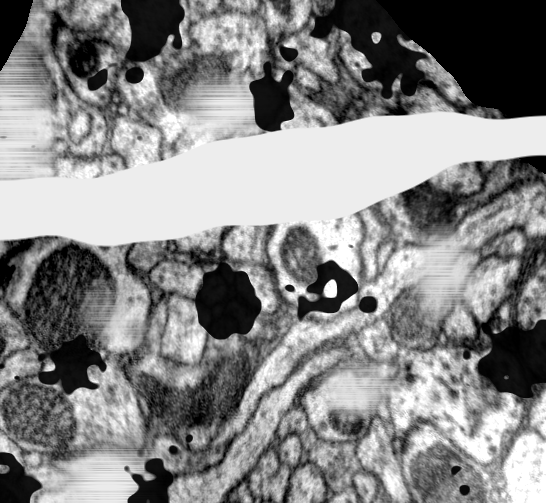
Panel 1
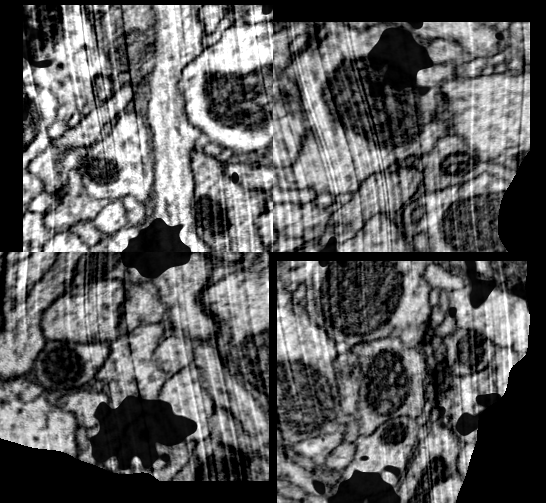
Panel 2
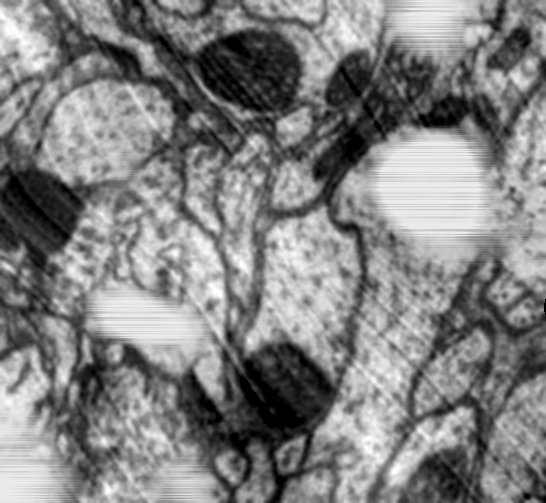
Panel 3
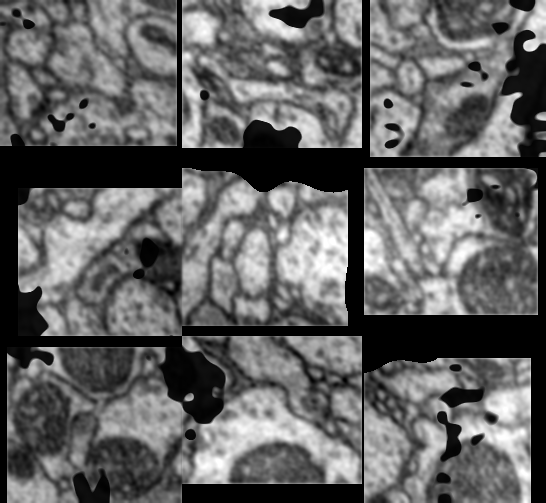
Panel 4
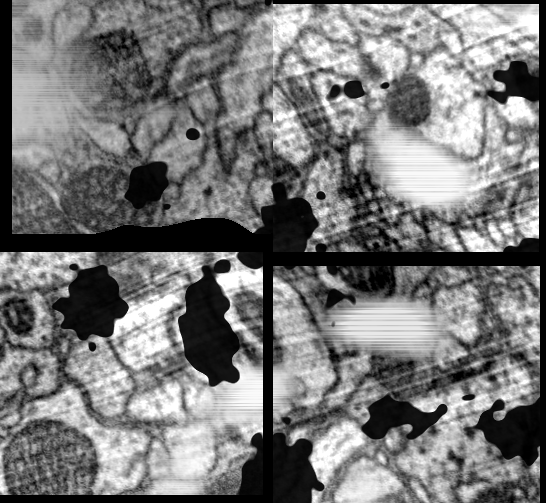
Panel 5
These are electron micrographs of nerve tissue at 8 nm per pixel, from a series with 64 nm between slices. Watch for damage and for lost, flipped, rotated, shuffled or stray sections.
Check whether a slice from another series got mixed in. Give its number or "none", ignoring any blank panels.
3

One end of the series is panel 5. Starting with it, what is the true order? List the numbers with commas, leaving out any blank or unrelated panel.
5, 1, 2, 4

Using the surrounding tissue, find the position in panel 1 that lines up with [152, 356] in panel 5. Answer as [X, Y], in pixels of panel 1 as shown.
[195, 245]

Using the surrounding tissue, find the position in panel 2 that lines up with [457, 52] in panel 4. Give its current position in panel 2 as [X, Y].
[243, 156]

